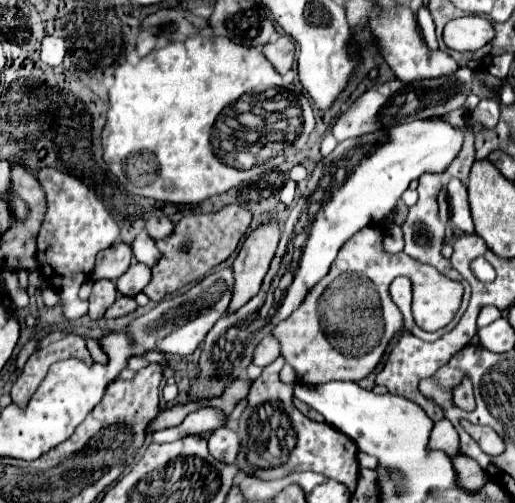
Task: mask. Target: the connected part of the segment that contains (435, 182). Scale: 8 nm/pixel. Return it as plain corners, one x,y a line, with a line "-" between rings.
468,139
468,143
464,143
464,151
460,151
460,155
452,161
452,165
448,167
448,171
444,175
422,175
418,179
418,193
420,193
420,199
414,207
410,207
410,213
408,213
408,219
406,223
402,225
402,231
404,231
404,239
406,239
406,247
404,251
408,255
412,255
416,261
420,263
428,263
432,267
436,267
442,275
454,279
454,281
460,281
466,289
466,301
470,299
470,285
468,281
462,279
462,275
452,269
452,265
448,263
448,259
444,259
440,255
440,249
442,249
442,243
444,243
444,229
446,229
446,223
450,219
450,211
448,211
448,193
446,193
446,185
452,177
458,177
458,179
468,179
468,173
470,173
470,167
474,163
474,141

